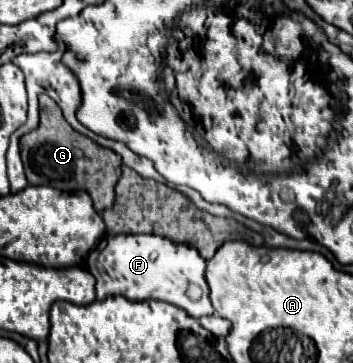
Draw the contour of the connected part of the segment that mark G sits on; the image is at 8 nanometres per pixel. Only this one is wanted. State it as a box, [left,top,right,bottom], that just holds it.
[19,95,121,213]

